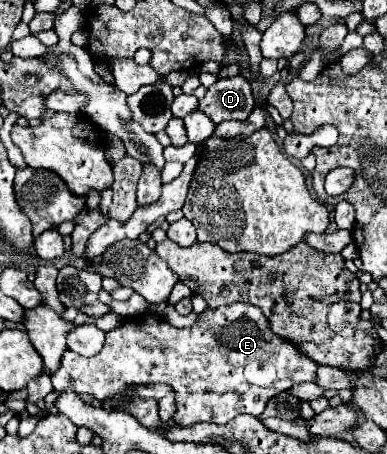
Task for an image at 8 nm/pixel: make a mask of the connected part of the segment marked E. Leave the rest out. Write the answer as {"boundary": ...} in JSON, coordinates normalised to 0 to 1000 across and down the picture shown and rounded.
{"boundary":[[[607,665],[561,683],[535,678],[499,718],[478,722],[450,720],[432,705],[421,705],[421,696],[401,696],[401,687],[354,692],[271,736],[266,771],[251,784],[214,789],[204,780],[168,775],[158,811],[132,833],[142,863],[168,859],[168,846],[183,841],[189,863],[235,868],[251,881],[271,881],[276,872],[292,872],[354,846],[442,846],[457,881],[457,907],[447,925],[463,938],[494,938],[509,930],[587,934],[618,912],[669,916],[685,903],[690,885],[721,863],[773,841],[809,841],[814,815],[819,802],[804,802],[804,793],[773,780],[773,771],[762,771],[757,758],[721,749],[721,740],[711,740],[700,722],[690,722],[690,700],[674,692],[664,674],[638,665]]]}

